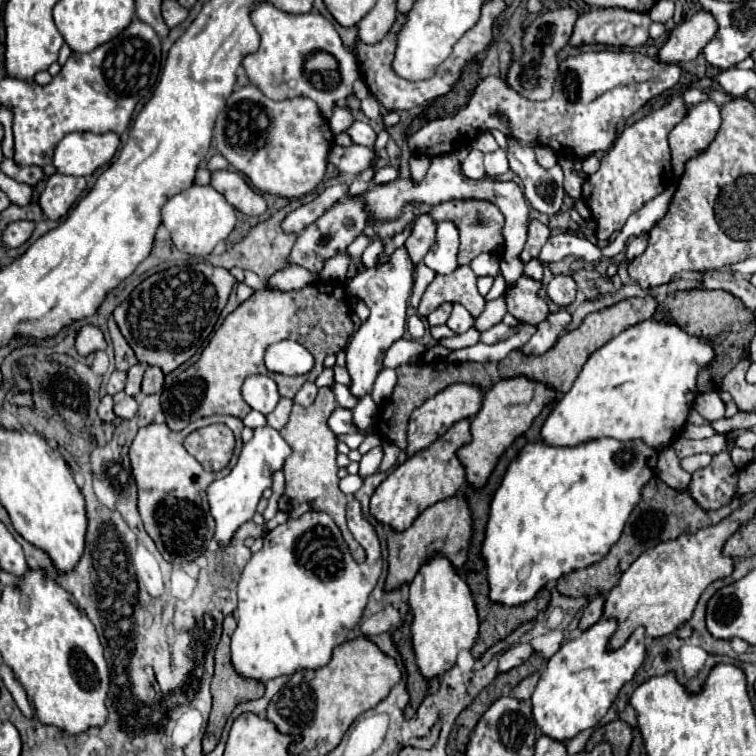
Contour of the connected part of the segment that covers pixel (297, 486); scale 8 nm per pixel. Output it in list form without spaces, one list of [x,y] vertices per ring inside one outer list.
[[[319,388],[319,394],[315,398],[315,402],[309,408],[301,408],[301,406],[293,406],[291,410],[291,418],[289,422],[281,428],[281,436],[291,444],[293,454],[287,458],[283,472],[285,472],[285,494],[279,500],[279,510],[289,512],[293,508],[297,508],[297,504],[303,502],[311,502],[313,510],[321,510],[327,512],[335,524],[339,526],[353,558],[357,562],[365,562],[365,550],[361,548],[361,544],[353,538],[353,534],[347,528],[345,522],[345,504],[347,504],[347,496],[341,492],[339,488],[339,476],[337,476],[337,436],[333,434],[333,430],[329,428],[327,420],[333,414],[333,410],[337,408],[337,398],[333,394],[331,388]]]

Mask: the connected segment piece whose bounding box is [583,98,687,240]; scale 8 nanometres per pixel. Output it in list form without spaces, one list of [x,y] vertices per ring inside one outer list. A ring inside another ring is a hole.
[[[673,98],[671,104],[661,110],[649,112],[643,120],[627,126],[619,138],[613,142],[611,150],[607,150],[601,158],[601,168],[587,176],[583,184],[583,200],[591,210],[591,218],[597,224],[595,236],[599,240],[609,240],[615,232],[623,228],[627,218],[635,214],[645,202],[661,194],[671,182],[671,152],[667,144],[669,130],[681,122],[685,116],[685,102],[681,98]]]

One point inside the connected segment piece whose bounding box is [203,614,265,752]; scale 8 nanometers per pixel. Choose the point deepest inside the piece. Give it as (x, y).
(228, 688)

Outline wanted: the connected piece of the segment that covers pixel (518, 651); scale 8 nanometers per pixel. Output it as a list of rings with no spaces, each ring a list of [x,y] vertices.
[[[531,644],[511,646],[509,650],[505,650],[505,652],[499,656],[499,672],[507,672],[507,670],[519,666],[521,662],[525,662],[525,660],[531,656],[531,652],[533,652]]]

